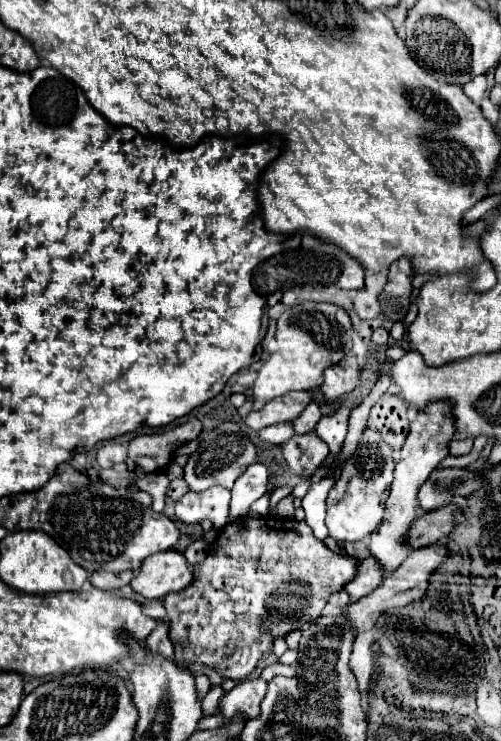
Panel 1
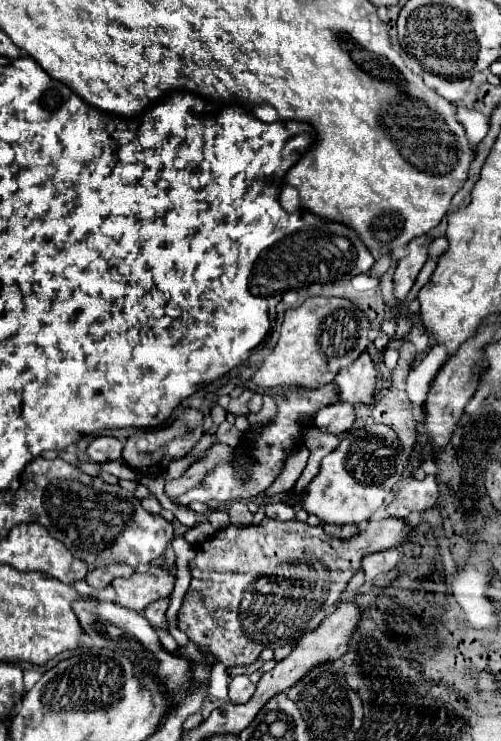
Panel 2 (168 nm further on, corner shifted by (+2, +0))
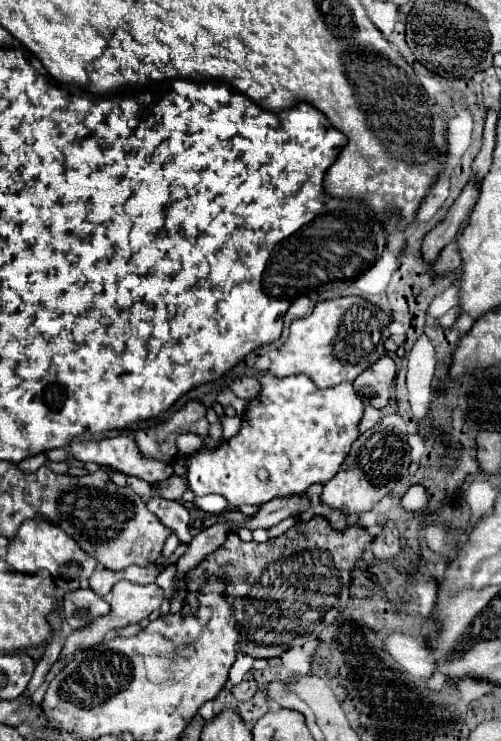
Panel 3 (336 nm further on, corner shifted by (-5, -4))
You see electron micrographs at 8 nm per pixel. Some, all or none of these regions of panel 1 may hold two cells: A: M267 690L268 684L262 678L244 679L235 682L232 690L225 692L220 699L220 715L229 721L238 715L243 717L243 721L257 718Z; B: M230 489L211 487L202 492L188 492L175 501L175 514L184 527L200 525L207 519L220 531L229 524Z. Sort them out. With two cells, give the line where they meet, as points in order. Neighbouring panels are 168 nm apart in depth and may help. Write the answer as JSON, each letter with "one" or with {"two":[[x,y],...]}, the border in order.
{"A":"one","B":"one"}

